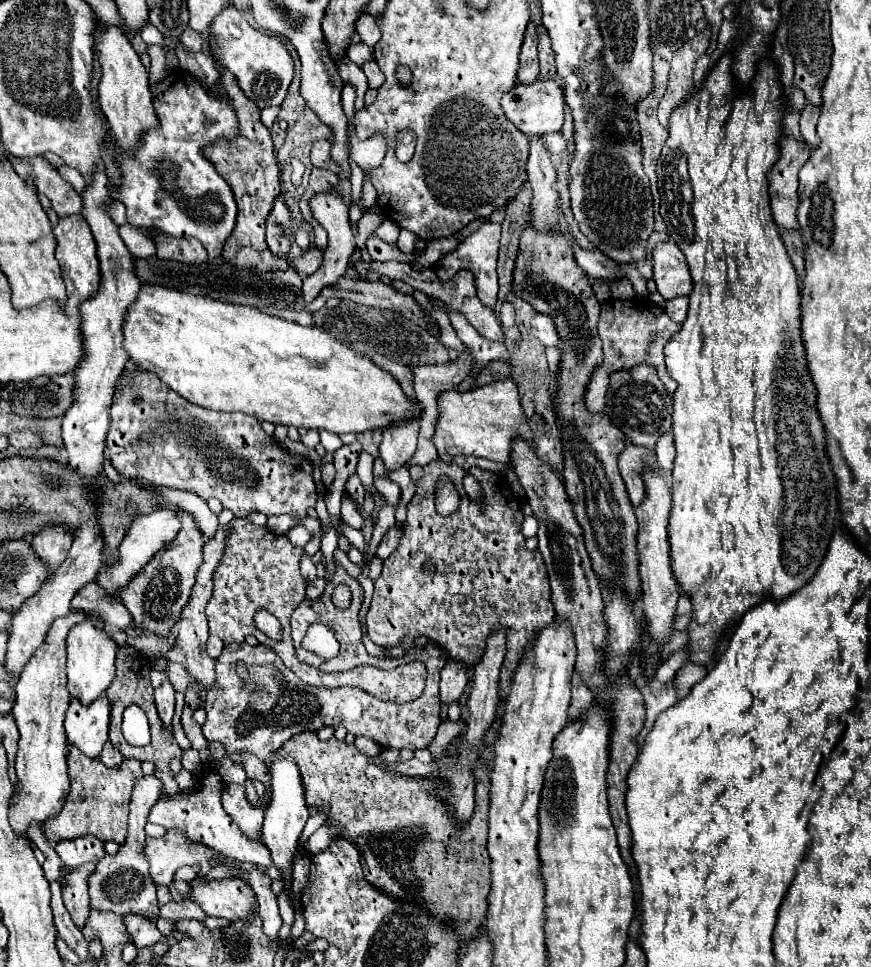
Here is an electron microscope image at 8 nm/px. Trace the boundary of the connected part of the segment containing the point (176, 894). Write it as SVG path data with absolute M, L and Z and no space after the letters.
M187 881L172 882L169 889L174 902L180 901L182 897L190 899L190 887Z

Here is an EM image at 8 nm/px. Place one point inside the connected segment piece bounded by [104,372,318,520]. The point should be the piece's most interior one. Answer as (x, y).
(155, 435)

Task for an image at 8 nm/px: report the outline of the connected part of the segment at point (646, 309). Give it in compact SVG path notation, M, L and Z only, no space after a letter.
M630 298L630 300L606 300L602 302L602 312L598 320L598 334L602 340L604 362L600 368L592 372L592 380L588 380L588 392L584 394L584 404L588 404L588 412L604 410L604 392L608 390L608 374L616 370L632 370L638 364L650 364L656 368L658 378L664 382L666 392L674 394L676 382L668 376L664 366L664 346L672 338L672 334L680 332L680 324L670 320L664 308L656 306L650 298Z

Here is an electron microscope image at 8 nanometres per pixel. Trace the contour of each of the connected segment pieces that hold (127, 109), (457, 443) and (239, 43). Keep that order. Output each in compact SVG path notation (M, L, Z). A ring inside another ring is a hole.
M96 20L94 30L94 50L98 54L98 64L102 68L100 84L98 84L98 100L100 108L112 128L112 134L124 152L134 152L140 140L140 134L158 126L156 114L152 108L152 94L148 86L148 72L142 66L136 50L130 40L124 36L118 26L100 26Z
M498 380L464 394L458 390L444 392L438 396L438 412L438 426L432 442L438 452L446 452L450 456L464 454L508 464L514 438L532 442L532 428L526 420L518 388L512 380Z
M230 4L216 16L210 28L208 48L214 56L214 60L222 66L226 66L238 80L244 94L258 104L258 108L266 106L280 106L288 86L294 78L294 60L286 46L280 42L278 36L264 34L248 24L248 20Z

